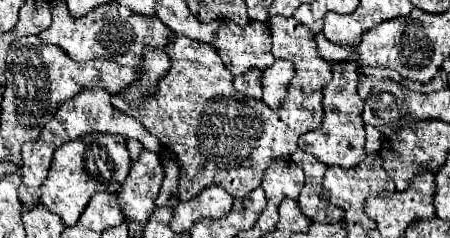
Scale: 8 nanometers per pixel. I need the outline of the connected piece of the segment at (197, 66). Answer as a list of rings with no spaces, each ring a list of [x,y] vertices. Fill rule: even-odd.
[[[274,16],[272,18],[272,54],[276,58],[292,60],[296,68],[296,76],[290,82],[288,96],[284,98],[282,106],[278,110],[268,108],[262,100],[252,100],[246,96],[240,96],[234,86],[232,86],[232,76],[228,68],[220,62],[220,56],[216,50],[208,44],[200,44],[196,40],[190,40],[186,36],[178,36],[168,44],[166,54],[172,62],[170,70],[166,76],[158,80],[158,88],[154,96],[146,98],[144,102],[128,102],[122,100],[118,94],[112,96],[112,106],[120,112],[126,112],[128,116],[140,120],[140,124],[146,126],[148,132],[158,136],[158,140],[172,150],[172,158],[180,162],[182,166],[182,178],[178,186],[178,198],[180,200],[190,200],[192,196],[198,196],[208,186],[222,186],[232,198],[244,198],[248,192],[260,186],[262,176],[266,168],[280,156],[290,156],[298,148],[298,138],[304,132],[310,132],[322,124],[322,88],[328,80],[332,80],[332,70],[330,66],[322,60],[318,54],[314,34],[308,30],[308,26],[300,24],[296,18],[284,18],[284,16]]]

